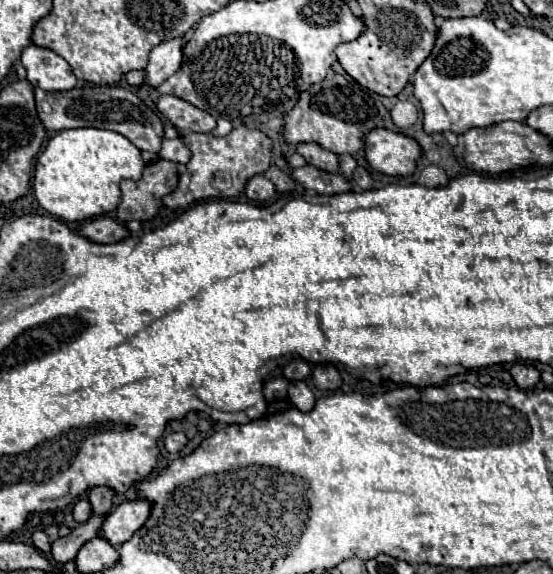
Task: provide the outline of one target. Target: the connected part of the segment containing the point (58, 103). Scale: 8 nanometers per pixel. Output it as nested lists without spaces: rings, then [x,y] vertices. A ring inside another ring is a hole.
[[[86,86],[86,88],[72,88],[66,92],[46,92],[36,88],[36,108],[42,124],[50,132],[60,132],[68,128],[106,128],[126,136],[138,150],[158,152],[162,146],[164,130],[160,116],[148,108],[134,92],[122,86]],[[46,100],[48,100],[48,114],[46,114]]]

